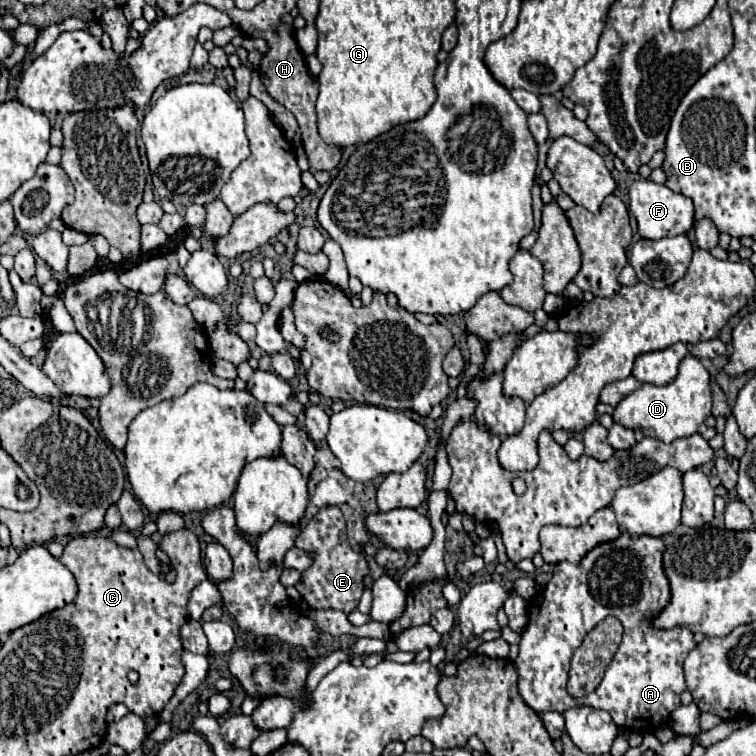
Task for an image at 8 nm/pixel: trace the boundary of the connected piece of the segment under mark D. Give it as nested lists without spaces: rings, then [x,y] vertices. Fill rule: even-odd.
[[[685,356],[679,364],[679,374],[673,384],[653,386],[643,384],[633,394],[625,396],[613,412],[613,420],[625,428],[639,428],[645,436],[657,438],[661,442],[673,442],[677,438],[691,436],[699,430],[705,418],[711,414],[711,392],[709,392],[709,372],[695,356]]]

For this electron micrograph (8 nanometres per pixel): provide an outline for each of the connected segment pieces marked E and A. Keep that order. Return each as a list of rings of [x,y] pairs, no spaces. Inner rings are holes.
[[[327,506],[319,510],[311,518],[311,522],[301,530],[301,534],[295,540],[295,546],[305,548],[305,552],[313,556],[313,564],[307,570],[303,570],[301,582],[295,586],[303,594],[307,604],[315,610],[335,608],[347,614],[355,610],[365,590],[363,578],[369,572],[369,568],[365,556],[355,552],[347,542],[343,512],[337,506]]]
[[[621,534],[613,542],[605,542],[595,546],[579,564],[559,562],[553,570],[553,576],[545,590],[533,598],[529,608],[529,624],[521,634],[519,656],[515,660],[519,672],[519,692],[535,712],[565,712],[573,706],[593,706],[607,710],[617,726],[635,732],[653,732],[669,722],[671,712],[681,704],[681,692],[687,690],[683,678],[683,660],[689,650],[693,650],[693,634],[687,628],[671,628],[657,630],[651,624],[651,618],[669,602],[669,582],[663,572],[663,550],[665,544],[661,538],[629,538],[629,534]],[[607,616],[617,616],[623,624],[623,640],[609,662],[603,682],[595,692],[585,698],[573,698],[567,694],[567,672],[573,652],[581,646],[583,638]]]

